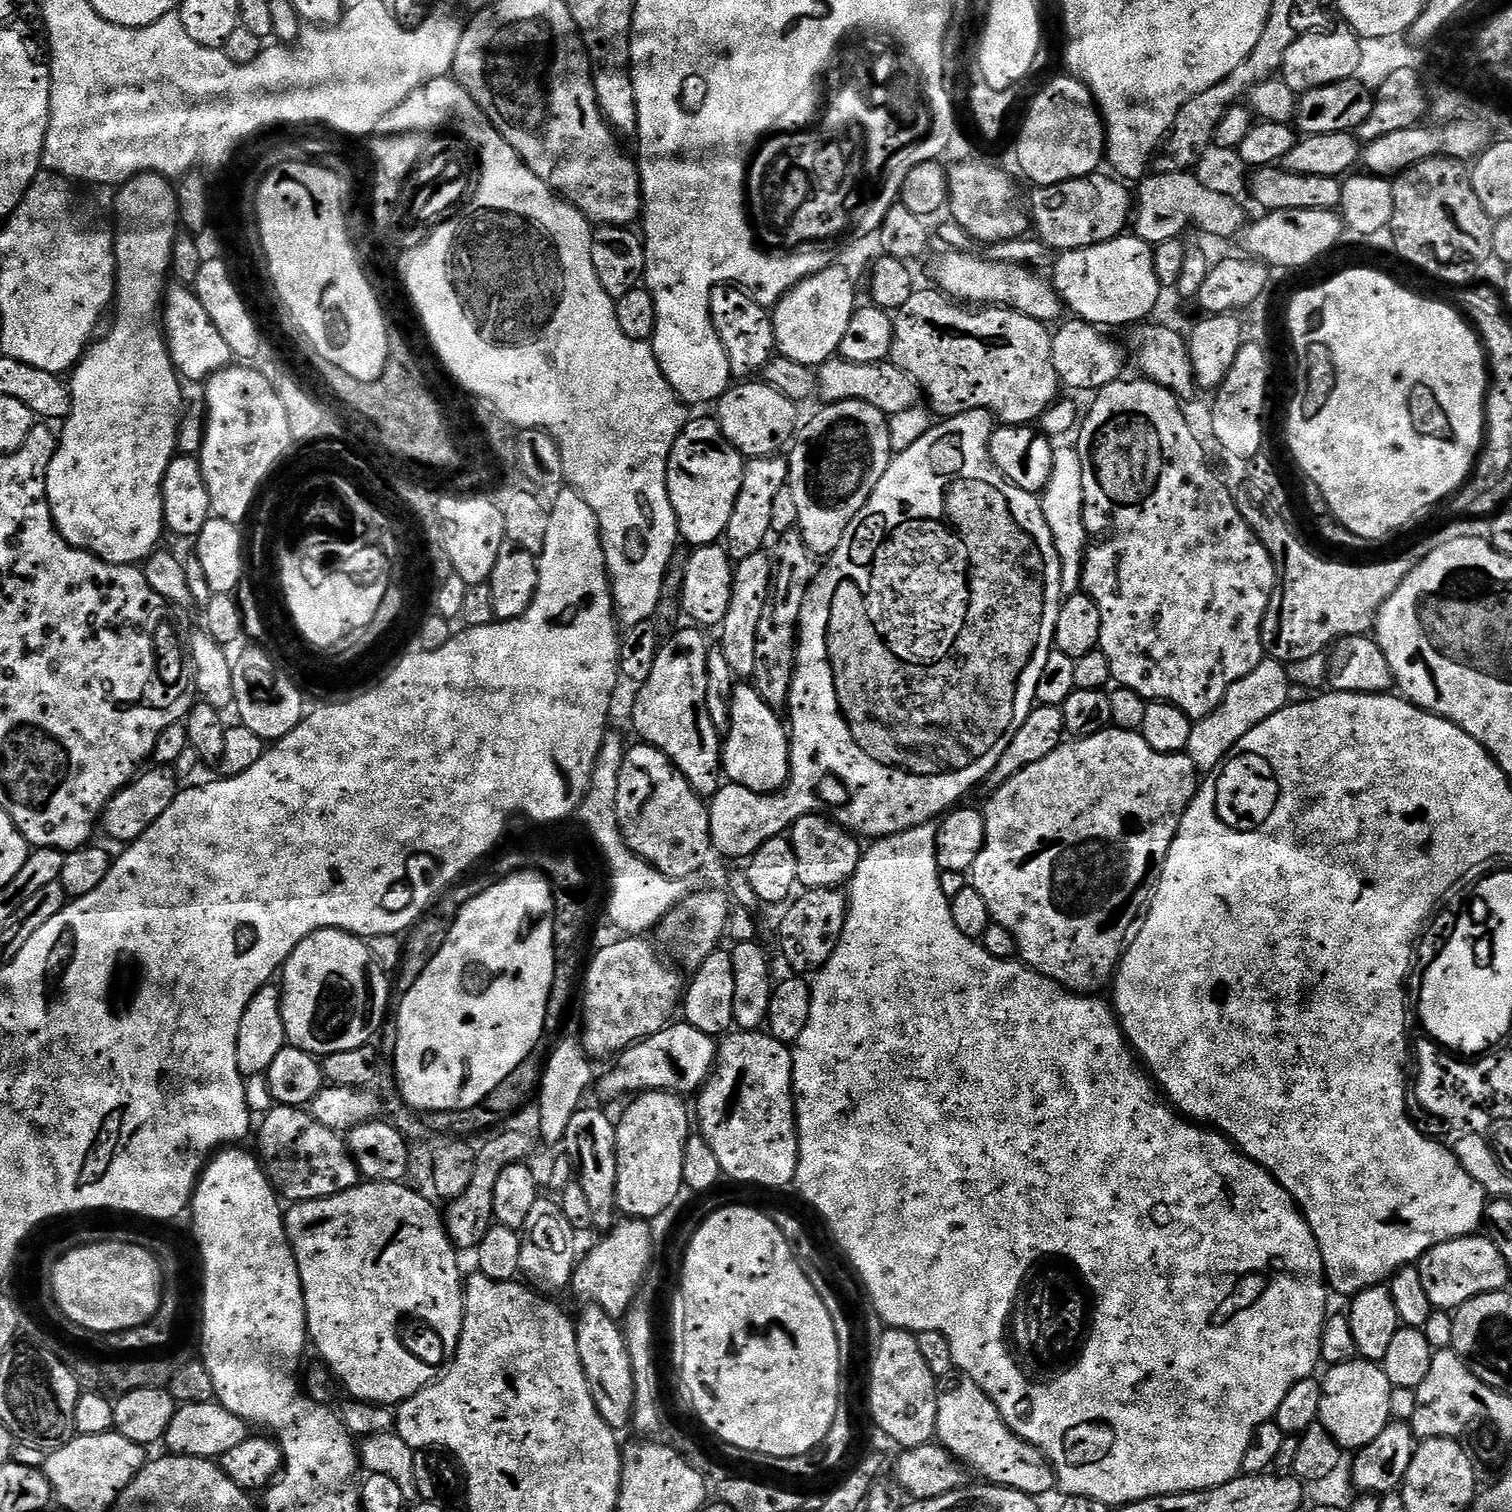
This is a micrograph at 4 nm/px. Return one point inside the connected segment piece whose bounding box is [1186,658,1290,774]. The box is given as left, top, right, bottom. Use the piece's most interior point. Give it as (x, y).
(1264, 691)

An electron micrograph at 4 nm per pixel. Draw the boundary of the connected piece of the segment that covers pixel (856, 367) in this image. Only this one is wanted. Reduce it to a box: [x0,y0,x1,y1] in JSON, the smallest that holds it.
[818,358,922,417]

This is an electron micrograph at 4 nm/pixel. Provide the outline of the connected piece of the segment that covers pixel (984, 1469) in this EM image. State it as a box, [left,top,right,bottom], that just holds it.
[935,1371,1057,1498]

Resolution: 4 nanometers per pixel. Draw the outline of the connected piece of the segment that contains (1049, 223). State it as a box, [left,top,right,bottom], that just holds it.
[1030,170,1134,253]

